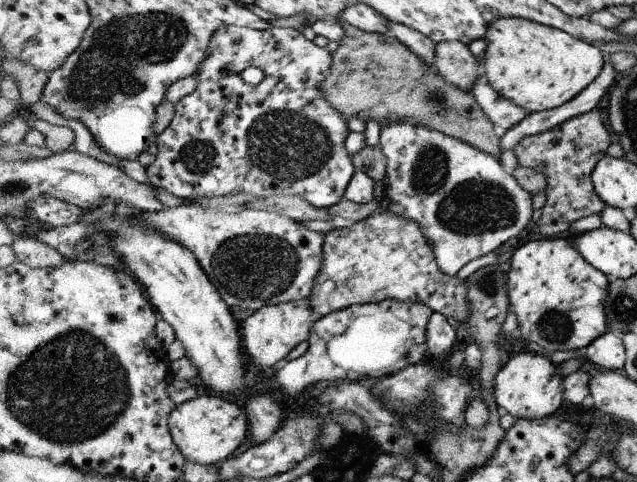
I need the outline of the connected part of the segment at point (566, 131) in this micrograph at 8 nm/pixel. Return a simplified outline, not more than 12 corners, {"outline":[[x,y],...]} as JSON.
{"outline":[[585,112],[514,148],[541,171],[547,238],[607,206],[591,172],[612,144]]}

